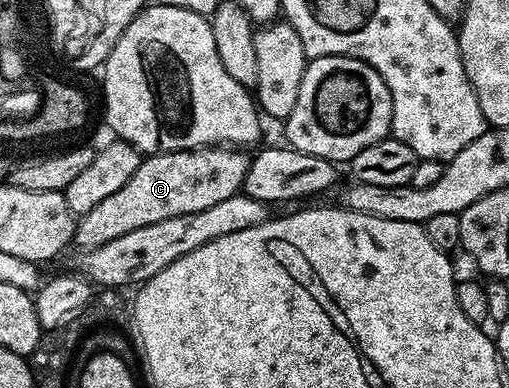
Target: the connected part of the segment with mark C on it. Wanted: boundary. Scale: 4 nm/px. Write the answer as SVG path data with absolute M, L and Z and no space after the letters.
M206 147L199 151L162 151L159 155L146 155L135 170L134 176L122 188L95 205L86 215L76 220L73 243L81 249L98 247L123 233L132 233L134 229L143 229L143 225L155 225L155 221L167 221L167 217L179 217L187 213L199 213L227 201L227 197L238 194L247 183L251 171L251 159L244 150L224 147Z

